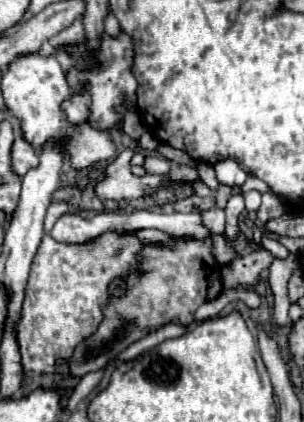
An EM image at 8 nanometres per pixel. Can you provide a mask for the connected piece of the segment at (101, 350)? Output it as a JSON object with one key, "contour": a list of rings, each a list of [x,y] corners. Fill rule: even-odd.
{"contour":[[[176,240],[176,248],[170,250],[168,246],[150,246],[142,250],[140,256],[140,268],[134,270],[128,278],[128,292],[120,298],[112,298],[110,304],[106,304],[104,310],[104,320],[98,328],[98,332],[90,338],[86,338],[80,346],[76,346],[72,360],[70,360],[70,372],[72,376],[82,378],[88,372],[100,370],[108,364],[110,358],[114,358],[118,352],[126,350],[130,344],[134,344],[136,340],[144,338],[146,334],[150,334],[152,330],[156,330],[158,326],[164,324],[182,324],[188,326],[194,320],[194,312],[200,304],[204,302],[212,302],[218,298],[218,294],[222,292],[222,282],[220,282],[220,266],[212,256],[212,244],[210,240]]]}

